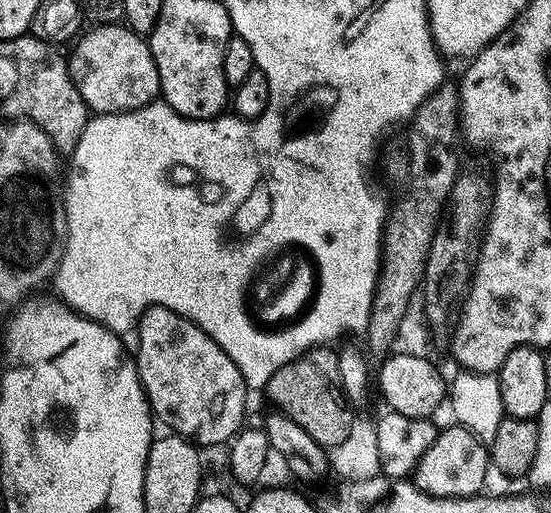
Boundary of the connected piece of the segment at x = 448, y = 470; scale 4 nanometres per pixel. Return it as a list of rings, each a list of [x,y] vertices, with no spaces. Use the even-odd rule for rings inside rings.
[[[456,423],[450,429],[442,428],[433,446],[427,451],[415,470],[415,483],[432,497],[476,497],[485,485],[485,476],[491,473],[491,458],[486,442],[480,441],[469,429]]]

